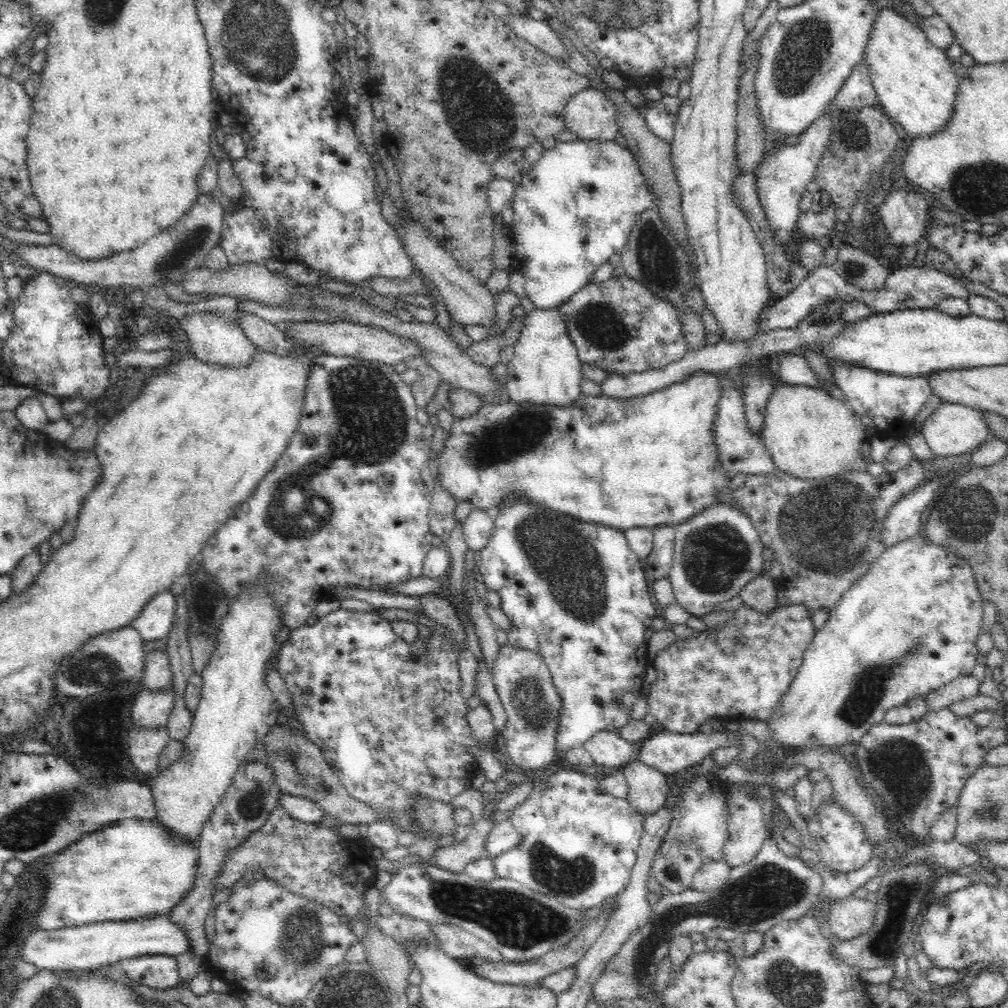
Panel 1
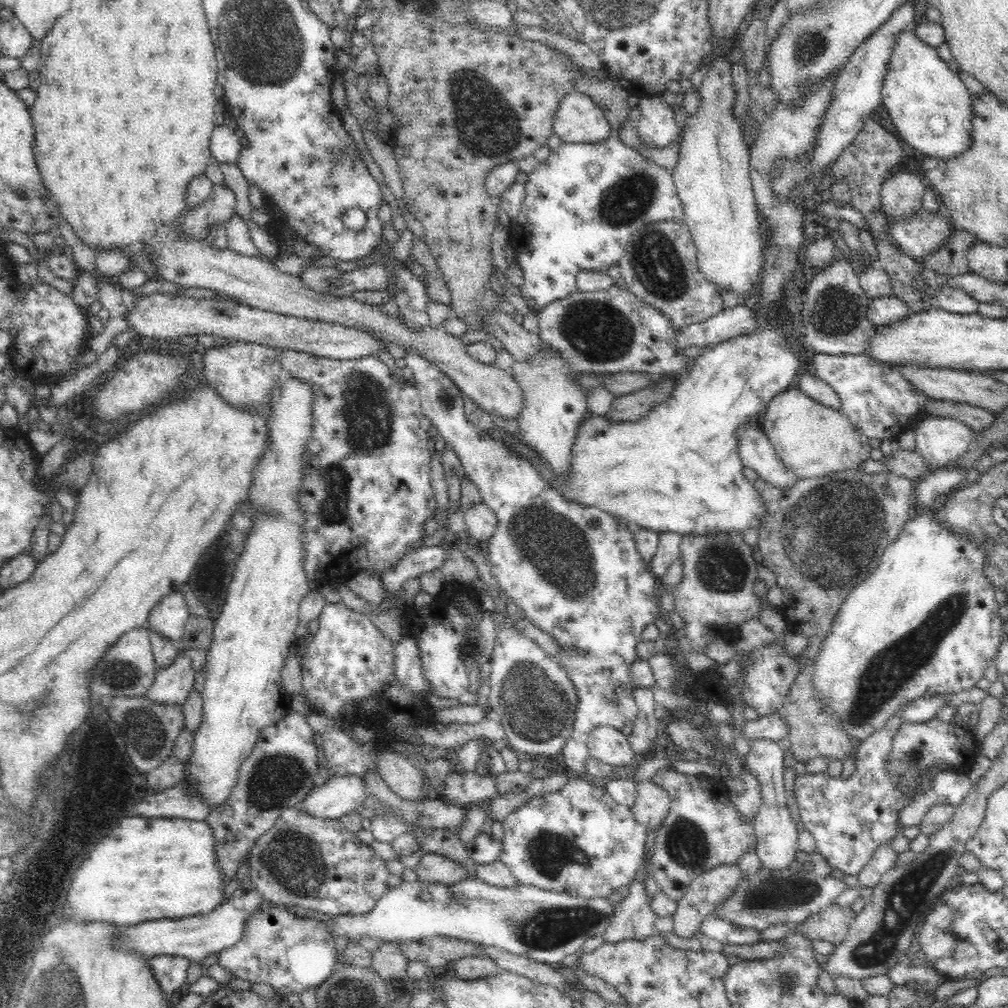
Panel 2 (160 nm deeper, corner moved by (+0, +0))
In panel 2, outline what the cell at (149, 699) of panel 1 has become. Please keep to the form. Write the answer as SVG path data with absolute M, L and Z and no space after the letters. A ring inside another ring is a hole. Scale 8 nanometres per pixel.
M181 644L179 647L181 650L174 662L157 670L153 685L145 694L150 700L160 704L182 704L191 693L196 669L187 655L188 650Z

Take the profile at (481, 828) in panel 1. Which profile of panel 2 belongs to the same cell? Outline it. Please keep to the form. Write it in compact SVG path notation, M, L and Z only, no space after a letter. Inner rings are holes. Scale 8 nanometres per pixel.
M428 852L414 869L418 881L451 885L466 878L466 869L450 858Z

